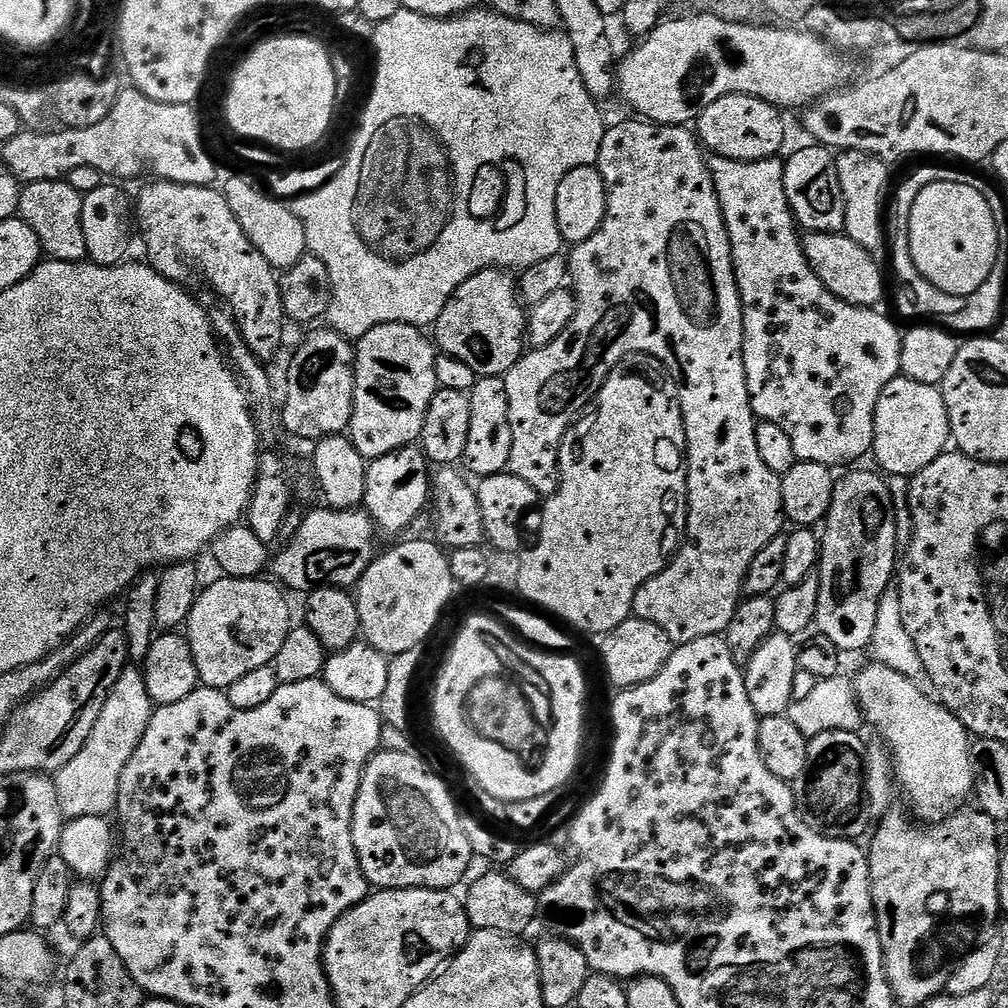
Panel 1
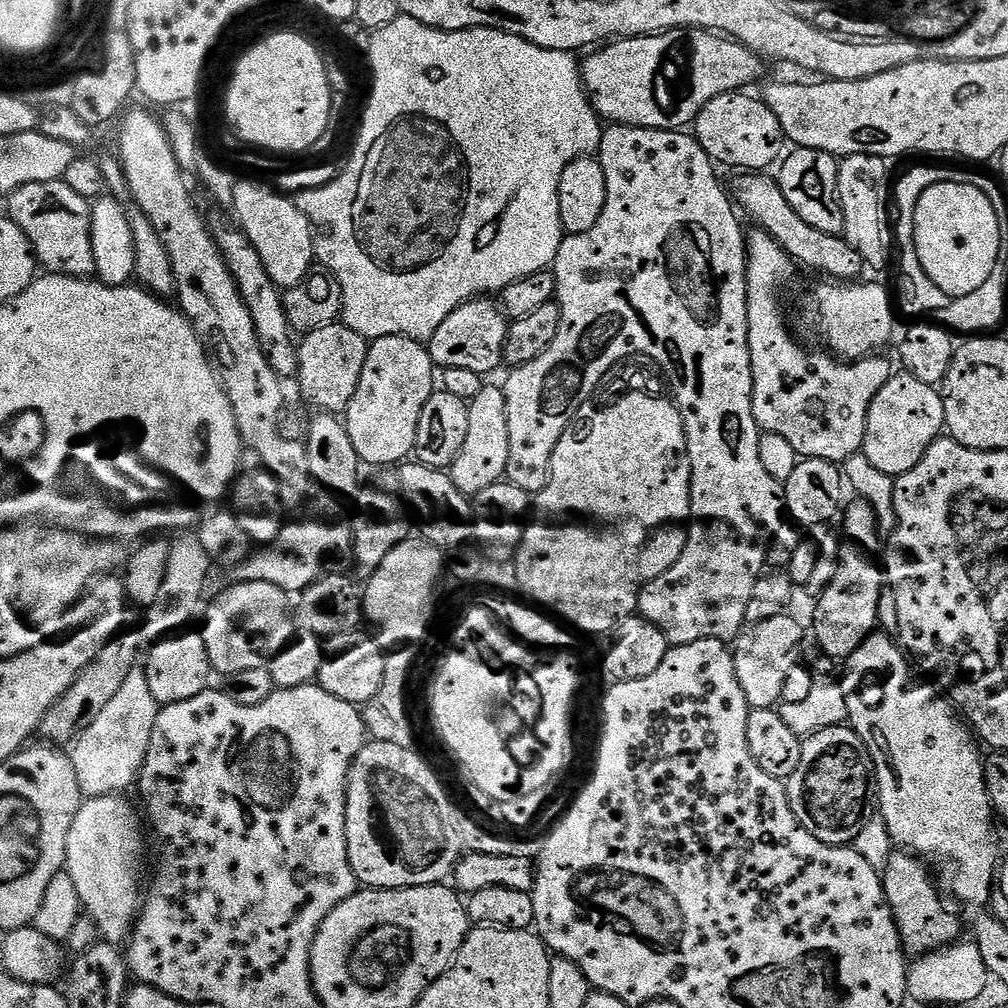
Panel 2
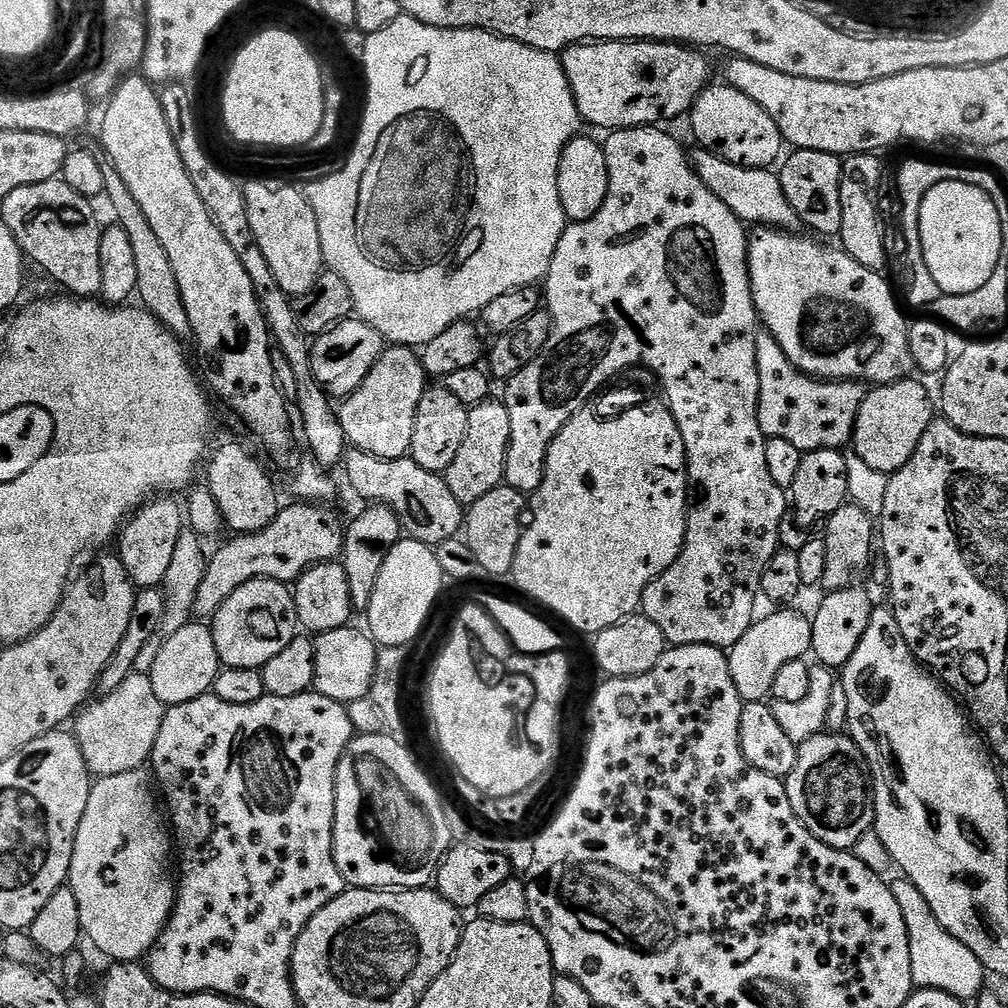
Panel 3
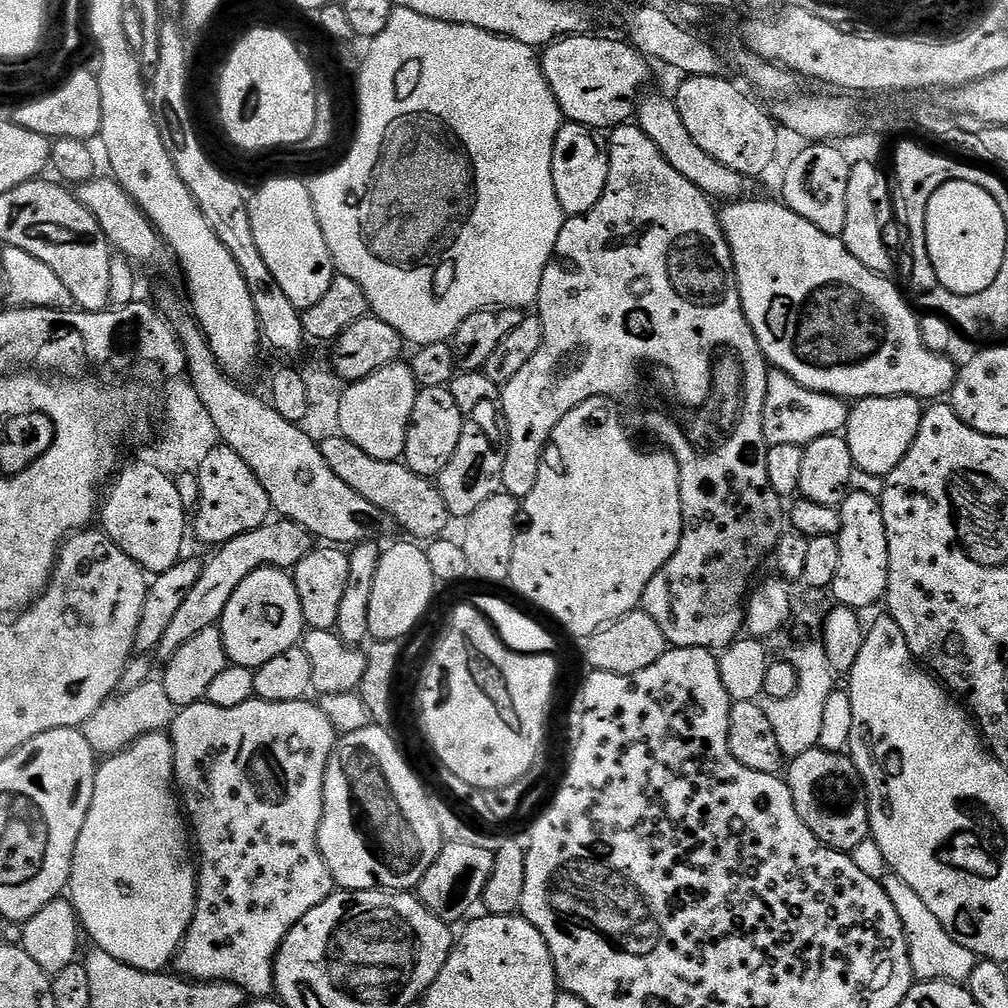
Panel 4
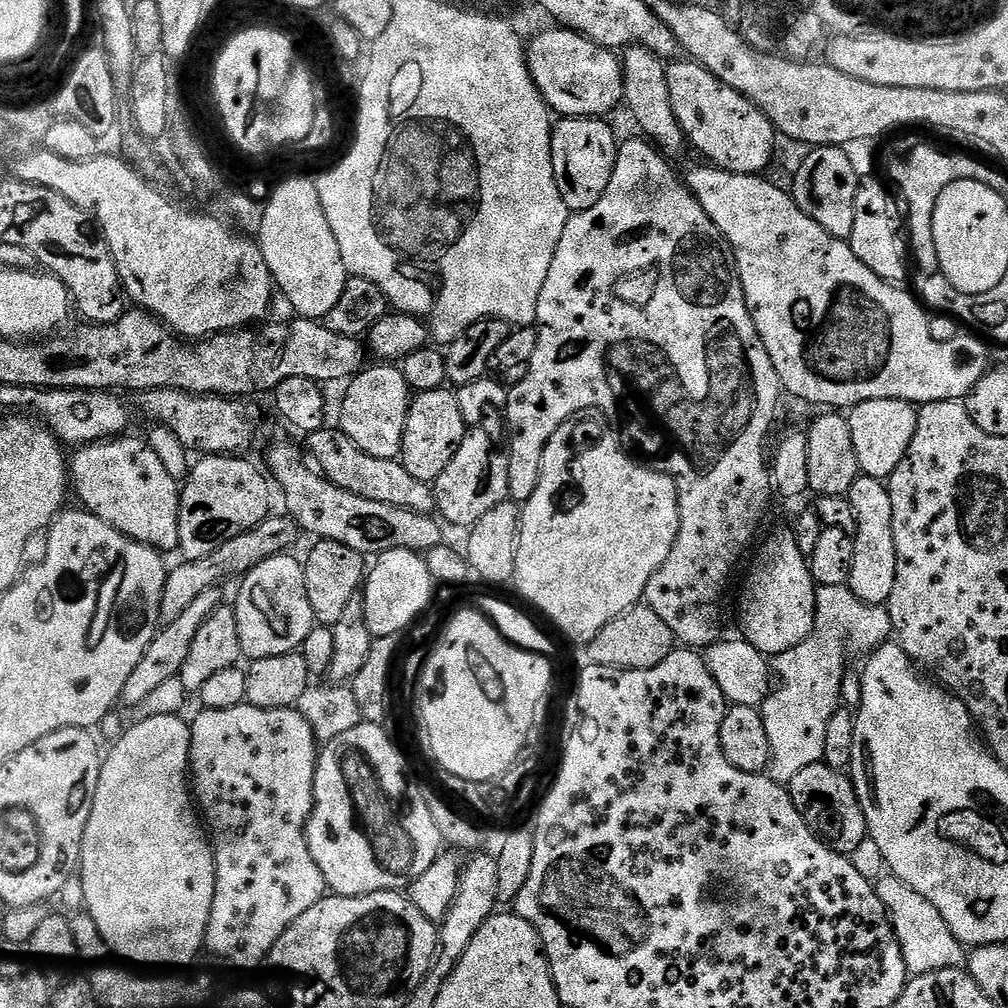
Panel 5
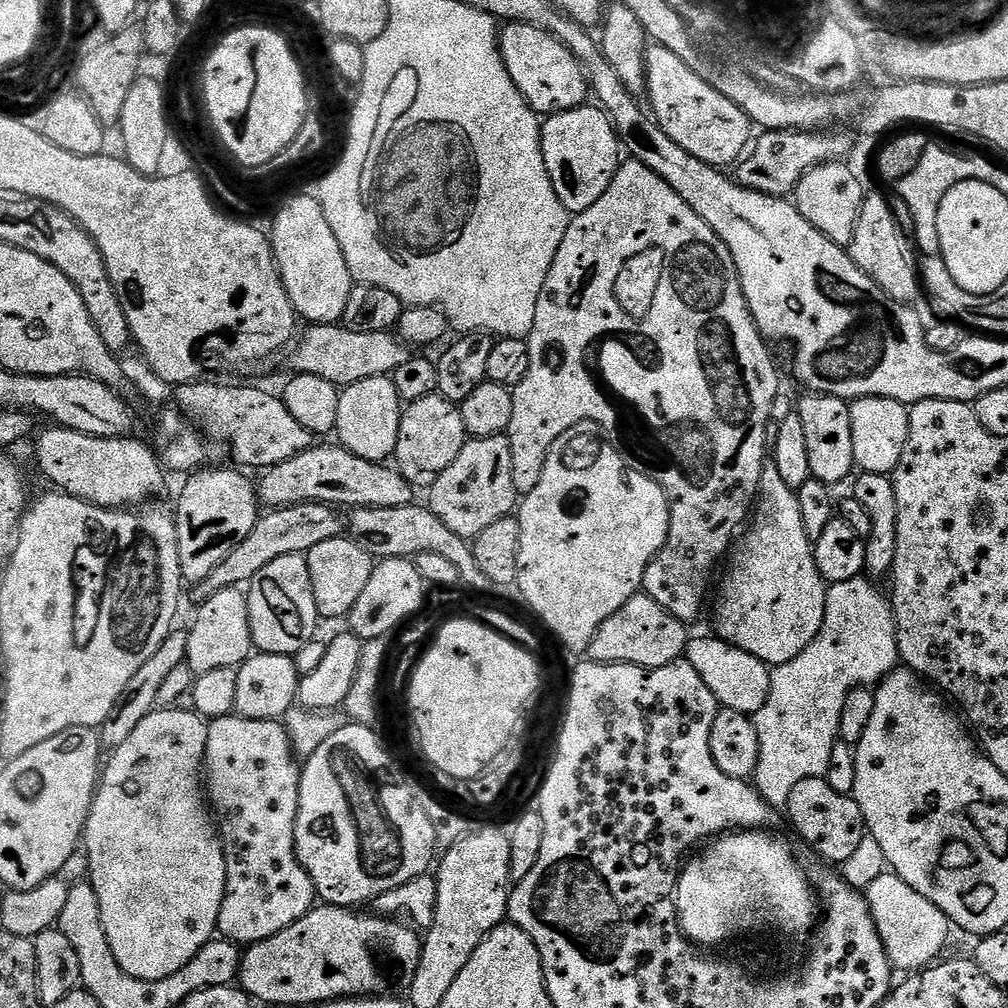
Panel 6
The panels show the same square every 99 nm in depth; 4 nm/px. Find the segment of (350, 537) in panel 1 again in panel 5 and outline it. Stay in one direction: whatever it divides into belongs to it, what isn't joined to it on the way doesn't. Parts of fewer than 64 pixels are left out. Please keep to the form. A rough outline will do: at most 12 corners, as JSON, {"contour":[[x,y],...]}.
{"contour":[[220,588],[198,594],[157,631],[126,681],[133,710],[179,677],[198,630],[221,607]]}

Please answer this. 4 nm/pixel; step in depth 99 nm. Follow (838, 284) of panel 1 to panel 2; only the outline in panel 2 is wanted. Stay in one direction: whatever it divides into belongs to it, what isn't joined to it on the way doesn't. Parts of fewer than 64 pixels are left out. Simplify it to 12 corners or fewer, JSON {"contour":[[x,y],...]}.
{"contour":[[740,174],[743,215],[793,260],[852,282],[864,259],[843,236],[798,218],[779,179]]}

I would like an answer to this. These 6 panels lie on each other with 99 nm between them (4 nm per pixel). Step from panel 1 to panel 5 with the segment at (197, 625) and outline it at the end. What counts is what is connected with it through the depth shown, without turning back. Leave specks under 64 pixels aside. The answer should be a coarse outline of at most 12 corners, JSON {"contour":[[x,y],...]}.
{"contour":[[271,556],[239,584],[241,653],[303,649],[314,627],[303,563]]}

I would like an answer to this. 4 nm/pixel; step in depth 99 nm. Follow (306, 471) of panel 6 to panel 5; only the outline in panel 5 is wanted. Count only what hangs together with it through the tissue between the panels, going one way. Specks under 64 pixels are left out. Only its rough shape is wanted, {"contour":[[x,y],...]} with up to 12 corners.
{"contour":[[336,426],[307,433],[334,486],[429,514],[433,485],[399,459],[366,454]]}

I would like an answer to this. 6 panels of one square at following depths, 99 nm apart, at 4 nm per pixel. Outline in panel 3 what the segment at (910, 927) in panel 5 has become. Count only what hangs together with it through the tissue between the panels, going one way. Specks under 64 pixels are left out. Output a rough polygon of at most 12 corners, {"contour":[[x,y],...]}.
{"contour":[[907,878],[890,887],[908,927],[913,985],[959,1000],[985,991],[982,962]]}

